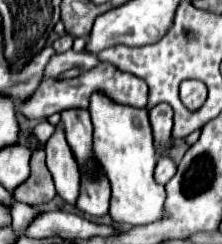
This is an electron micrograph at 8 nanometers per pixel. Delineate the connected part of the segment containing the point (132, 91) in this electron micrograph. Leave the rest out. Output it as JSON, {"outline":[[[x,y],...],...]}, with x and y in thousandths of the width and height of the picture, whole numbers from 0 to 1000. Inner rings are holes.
{"outline":[[[441,258],[423,283],[369,291],[351,316],[333,324],[252,324],[252,316],[198,316],[189,348],[171,348],[171,365],[153,373],[153,398],[135,398],[135,414],[90,414],[72,422],[72,447],[126,480],[126,488],[207,488],[234,463],[270,463],[279,447],[315,447],[315,439],[396,439],[396,398],[414,373],[468,373],[495,406],[559,422],[559,430],[595,430],[595,439],[658,439],[658,398],[667,398],[667,348],[649,324],[541,291],[532,275],[514,275],[505,258]]]}

